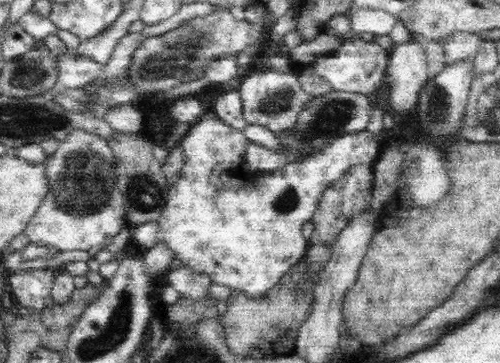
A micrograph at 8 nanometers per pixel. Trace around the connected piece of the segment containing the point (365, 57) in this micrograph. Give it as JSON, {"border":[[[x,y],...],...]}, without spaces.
{"border":[[[355,37],[344,41],[338,50],[317,58],[311,66],[314,67],[316,74],[333,85],[335,90],[374,93],[387,75],[389,51],[376,42]]]}

